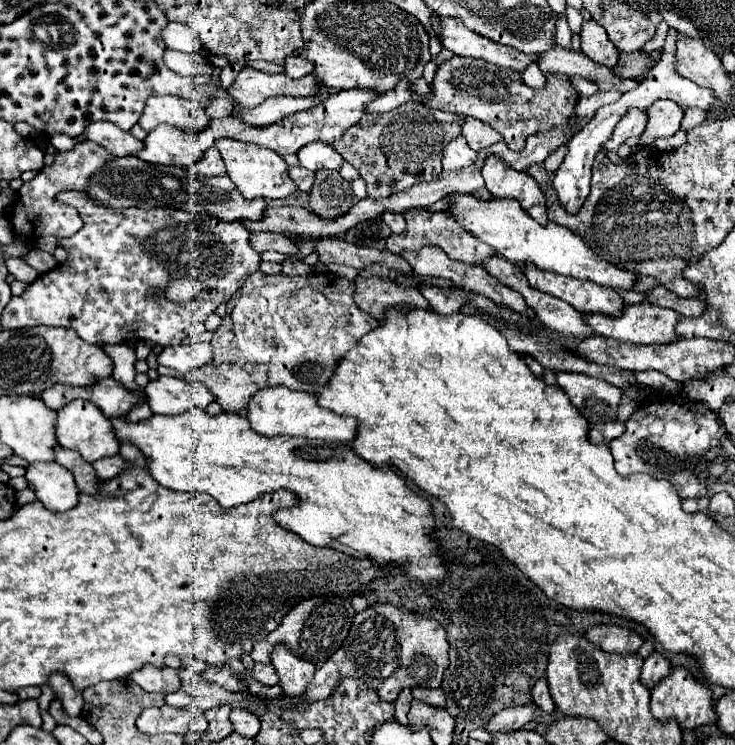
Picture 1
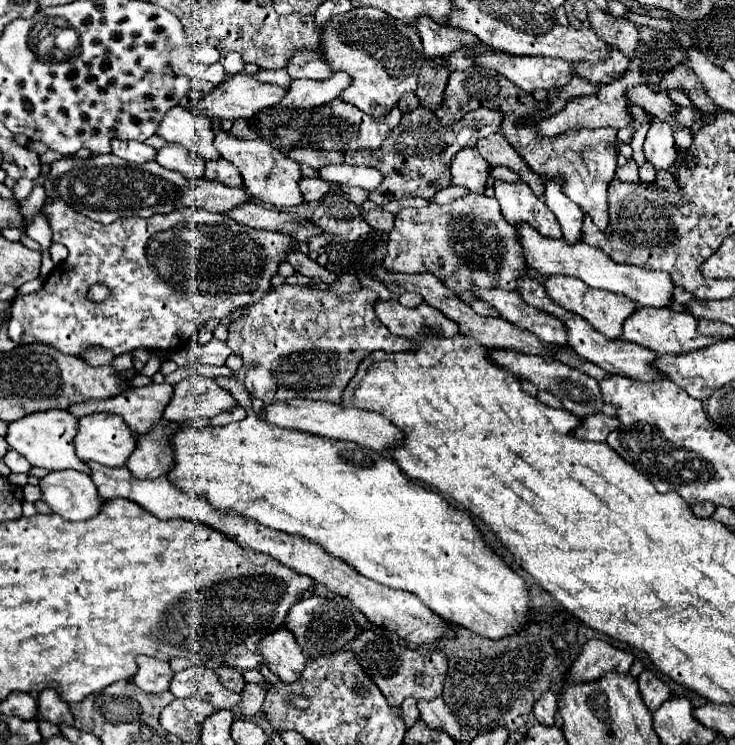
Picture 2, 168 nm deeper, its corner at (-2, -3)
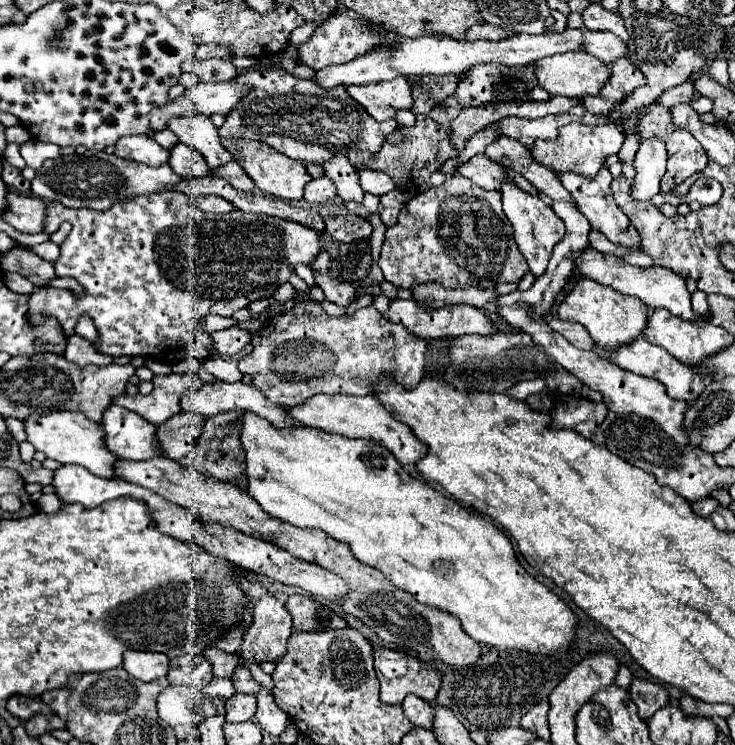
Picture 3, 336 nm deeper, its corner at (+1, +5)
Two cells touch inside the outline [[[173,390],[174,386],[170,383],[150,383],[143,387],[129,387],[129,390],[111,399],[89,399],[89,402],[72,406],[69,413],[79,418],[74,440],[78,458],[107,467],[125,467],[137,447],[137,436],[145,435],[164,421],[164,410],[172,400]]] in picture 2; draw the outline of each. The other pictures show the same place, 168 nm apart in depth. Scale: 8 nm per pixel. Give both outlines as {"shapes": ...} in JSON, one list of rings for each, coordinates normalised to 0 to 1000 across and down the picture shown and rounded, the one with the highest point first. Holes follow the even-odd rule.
{"shapes":[[[[204,514],[195,519],[176,519],[176,523],[166,526],[163,530],[156,530],[151,536],[121,536],[121,540],[112,540],[103,545],[98,545],[94,554],[102,557],[106,561],[127,554],[155,554],[166,558],[171,569],[177,576],[186,583],[186,585],[197,584],[204,580],[212,569],[222,566],[222,556],[224,546],[231,541],[235,533],[237,518],[231,514],[220,514],[215,517],[212,514]]],[[[127,554],[107,561],[106,581],[101,591],[103,609],[112,619],[136,621],[146,627],[170,627],[186,600],[186,583],[166,558],[155,554]]]]}

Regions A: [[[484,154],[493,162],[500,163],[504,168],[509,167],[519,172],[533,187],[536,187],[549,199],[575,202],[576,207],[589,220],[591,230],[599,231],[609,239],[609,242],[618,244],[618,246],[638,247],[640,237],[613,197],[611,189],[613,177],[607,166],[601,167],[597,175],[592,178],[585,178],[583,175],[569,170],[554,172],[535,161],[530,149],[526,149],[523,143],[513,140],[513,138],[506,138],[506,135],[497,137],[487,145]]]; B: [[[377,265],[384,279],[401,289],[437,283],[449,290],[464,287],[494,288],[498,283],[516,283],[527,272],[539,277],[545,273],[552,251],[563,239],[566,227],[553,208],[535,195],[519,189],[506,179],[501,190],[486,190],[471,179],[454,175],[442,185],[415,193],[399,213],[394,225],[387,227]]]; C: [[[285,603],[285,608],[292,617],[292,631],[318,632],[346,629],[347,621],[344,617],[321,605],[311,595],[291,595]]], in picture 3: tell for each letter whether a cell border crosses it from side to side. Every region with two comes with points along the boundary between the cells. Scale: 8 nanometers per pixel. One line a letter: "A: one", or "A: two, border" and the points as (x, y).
A: two, border (556, 172), (558, 180), (574, 201)
B: two, border (500, 191), (502, 210), (512, 227), (513, 238), (529, 271)
C: one

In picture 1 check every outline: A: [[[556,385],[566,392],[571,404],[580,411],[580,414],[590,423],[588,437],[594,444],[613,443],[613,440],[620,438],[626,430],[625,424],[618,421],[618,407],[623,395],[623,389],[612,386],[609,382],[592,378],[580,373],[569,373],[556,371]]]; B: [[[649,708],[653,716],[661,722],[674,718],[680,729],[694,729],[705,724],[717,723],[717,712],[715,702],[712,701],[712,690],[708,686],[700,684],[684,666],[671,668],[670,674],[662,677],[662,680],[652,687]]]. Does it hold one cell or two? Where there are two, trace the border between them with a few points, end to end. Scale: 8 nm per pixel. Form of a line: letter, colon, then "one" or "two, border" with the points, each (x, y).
A: two, border (617, 421), (603, 421), (590, 423)
B: one

